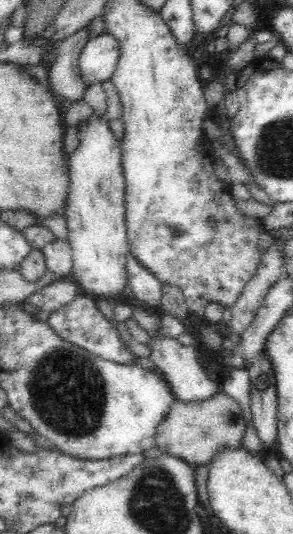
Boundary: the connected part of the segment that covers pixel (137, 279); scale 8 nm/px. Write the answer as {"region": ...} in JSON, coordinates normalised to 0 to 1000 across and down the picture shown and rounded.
{"region":[[[447,472],[433,476],[430,509],[454,556],[485,566],[478,571],[546,581],[556,532]]]}

